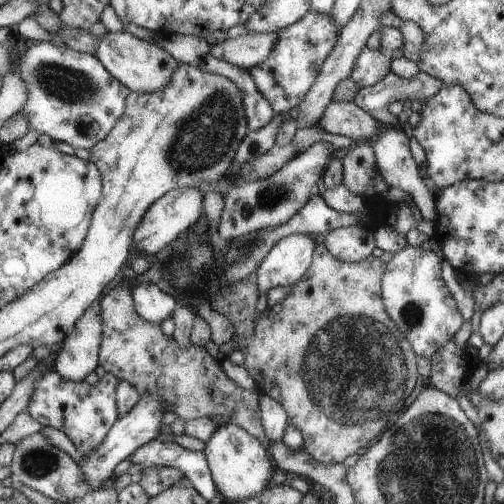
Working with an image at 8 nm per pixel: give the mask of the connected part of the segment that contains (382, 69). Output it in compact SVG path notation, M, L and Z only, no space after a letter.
M364 46L353 63L351 80L359 89L371 87L390 72L389 62L388 53L381 48L371 50Z

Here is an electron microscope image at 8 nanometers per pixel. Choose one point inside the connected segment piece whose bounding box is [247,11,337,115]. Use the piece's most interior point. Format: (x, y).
(284, 77)

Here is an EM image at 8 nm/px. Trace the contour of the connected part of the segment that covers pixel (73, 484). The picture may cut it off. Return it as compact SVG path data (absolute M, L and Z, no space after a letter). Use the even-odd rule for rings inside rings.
M40 432L23 438L15 446L8 467L11 478L59 502L71 503L91 491L80 466L68 454L49 444Z

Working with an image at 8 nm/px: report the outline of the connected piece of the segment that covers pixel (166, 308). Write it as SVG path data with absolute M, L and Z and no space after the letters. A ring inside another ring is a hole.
M137 284L131 289L135 309L148 323L159 325L162 320L172 316L176 300L163 292L156 284Z

